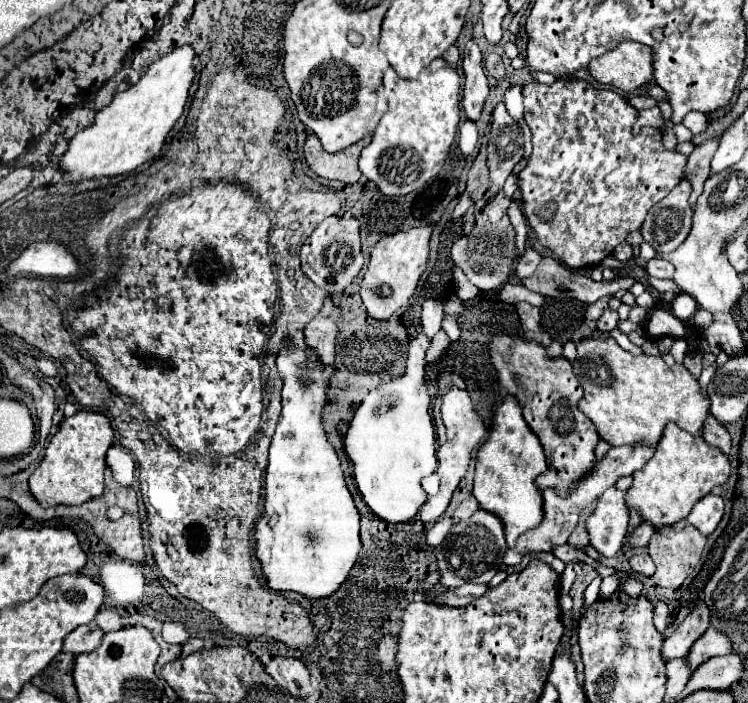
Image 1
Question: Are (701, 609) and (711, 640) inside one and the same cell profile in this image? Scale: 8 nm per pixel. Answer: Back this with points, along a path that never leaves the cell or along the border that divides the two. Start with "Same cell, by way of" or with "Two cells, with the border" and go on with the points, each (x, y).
Two cells, with the border (685, 658), (686, 655), (688, 655), (688, 651), (692, 648), (692, 645), (702, 636), (702, 633), (704, 633), (706, 629), (710, 628)

